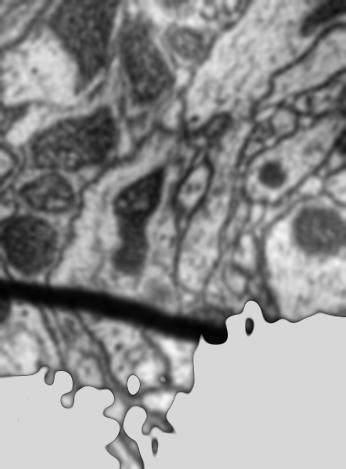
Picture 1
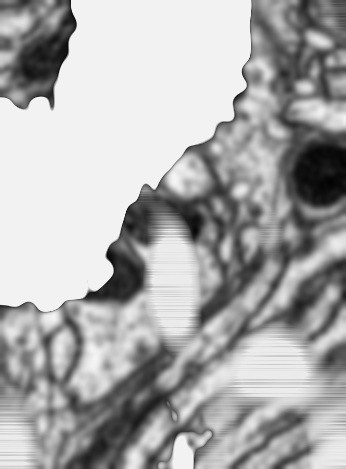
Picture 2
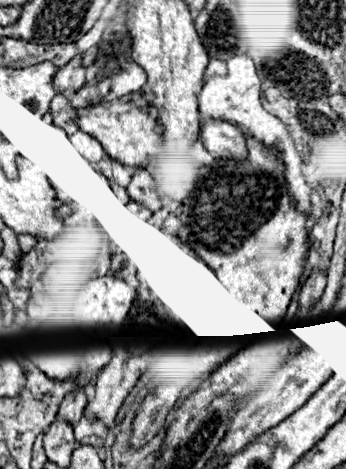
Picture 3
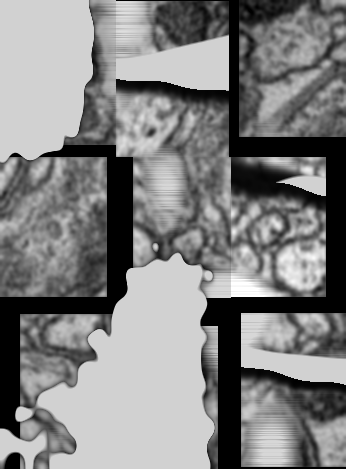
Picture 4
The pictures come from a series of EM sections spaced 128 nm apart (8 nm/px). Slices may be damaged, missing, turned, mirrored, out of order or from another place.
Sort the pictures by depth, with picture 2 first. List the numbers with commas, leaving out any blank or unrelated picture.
2, 3, 4, 1

